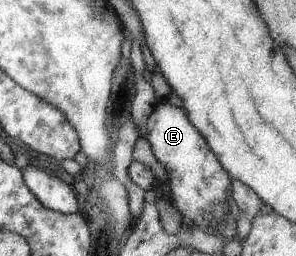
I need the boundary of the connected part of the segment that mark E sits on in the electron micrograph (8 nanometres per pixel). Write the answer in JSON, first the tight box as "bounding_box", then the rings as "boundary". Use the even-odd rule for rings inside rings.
{"bounding_box":[145,99,231,232],"boundary":[[[164,99],[158,101],[145,123],[147,141],[154,157],[166,170],[171,205],[181,215],[182,227],[198,228],[203,232],[218,232],[218,223],[225,223],[228,195],[231,195],[231,177],[220,165],[208,147],[203,135],[188,121],[186,112]]]}

